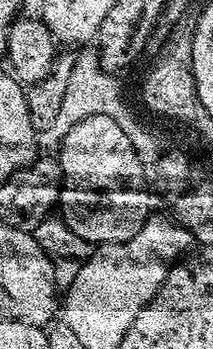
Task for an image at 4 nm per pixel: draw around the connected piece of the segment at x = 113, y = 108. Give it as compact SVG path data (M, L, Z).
M90 49L81 50L76 55L74 69L70 72L70 85L66 85L62 110L59 111L58 117L54 117L54 125L50 129L51 134L56 134L56 137L62 137L66 133L70 133L70 129L74 129L74 125L78 125L78 121L86 121L86 117L105 115L114 121L118 121L122 125L122 129L128 132L138 157L145 165L156 163L162 150L162 144L156 140L156 135L150 128L143 127L132 116L132 111L128 108L127 101L124 100L124 91L120 88L119 81L112 76L115 74L109 73L104 64L100 62L99 54L95 50L86 50Z

